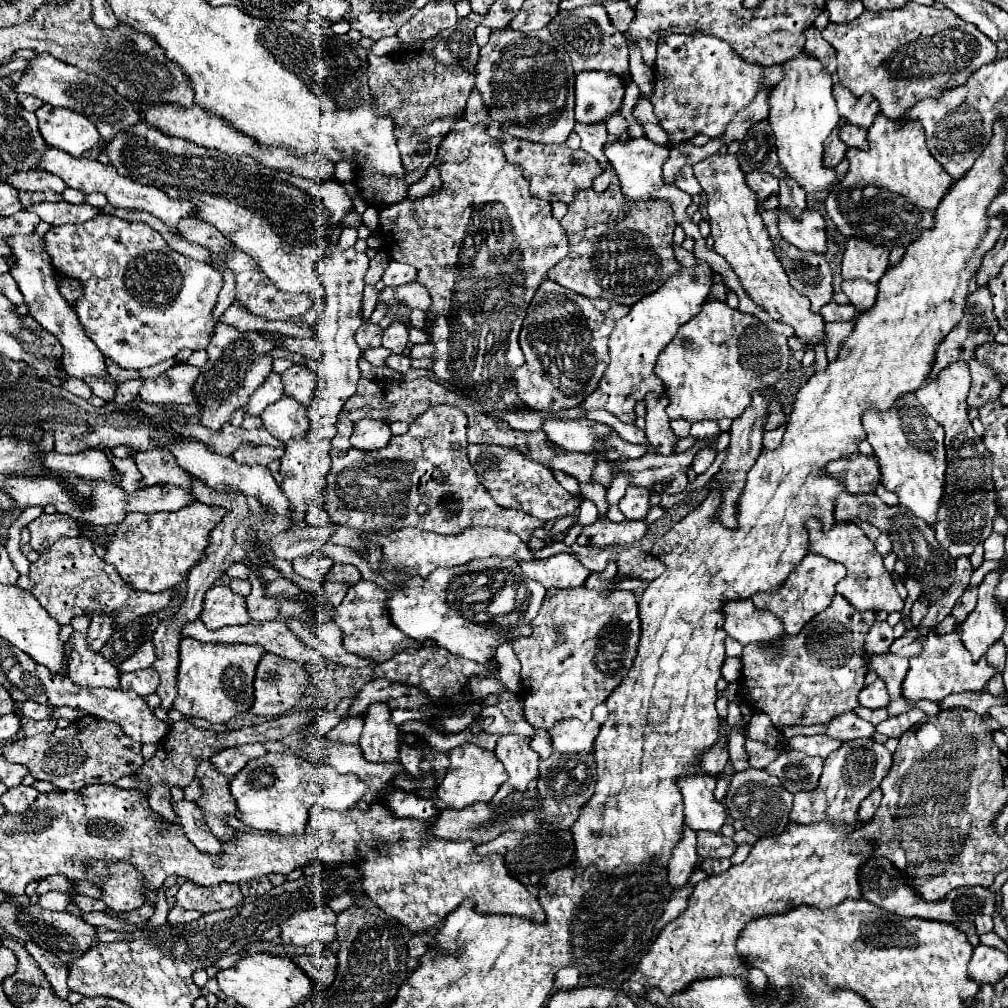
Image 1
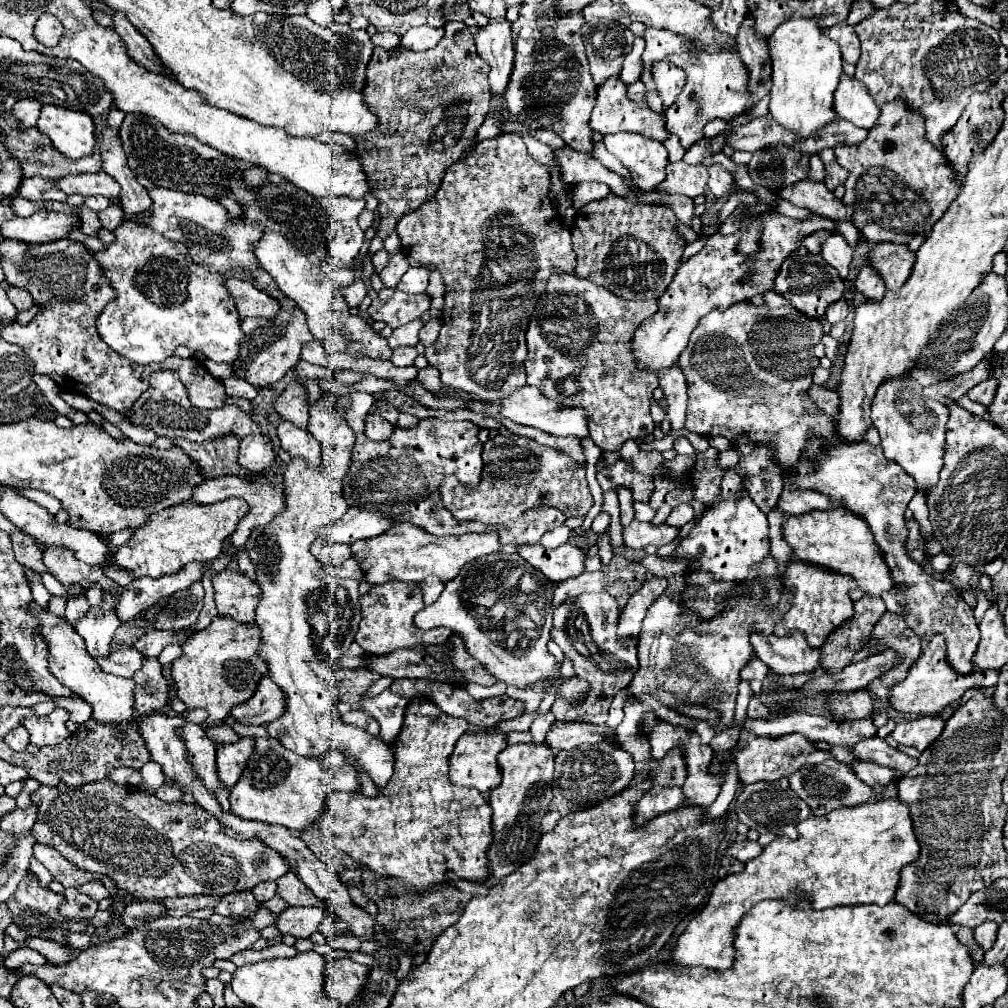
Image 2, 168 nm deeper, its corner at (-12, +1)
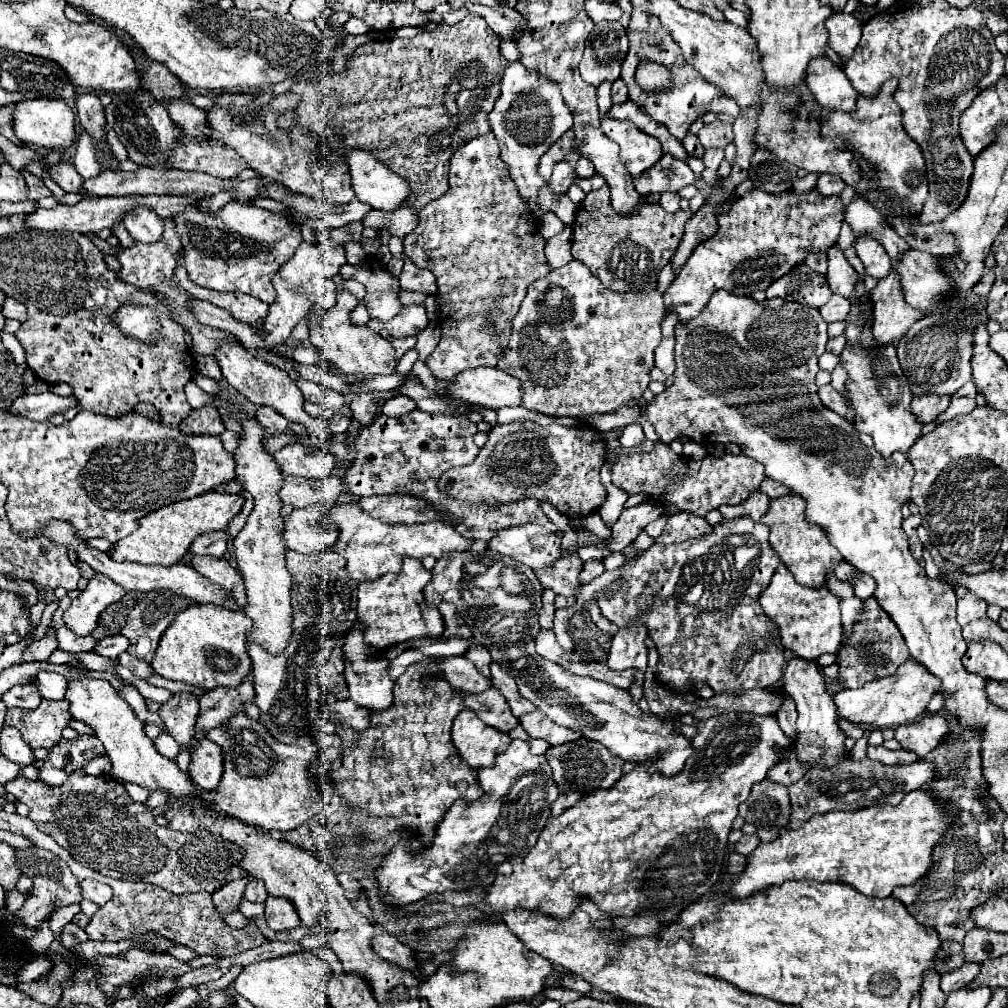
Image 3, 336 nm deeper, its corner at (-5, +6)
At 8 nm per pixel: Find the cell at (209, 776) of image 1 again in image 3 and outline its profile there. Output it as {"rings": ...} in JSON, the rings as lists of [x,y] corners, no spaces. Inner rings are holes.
{"rings":[[[181,693],[161,705],[159,715],[169,735],[191,753],[195,743],[195,725],[199,717],[199,701],[191,693]]]}

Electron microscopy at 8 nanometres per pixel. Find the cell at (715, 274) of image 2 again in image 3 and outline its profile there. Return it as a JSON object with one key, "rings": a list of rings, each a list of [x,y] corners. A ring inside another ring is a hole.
{"rings":[[[753,189],[739,197],[727,215],[719,217],[717,235],[695,247],[663,293],[665,309],[677,315],[681,323],[687,323],[705,309],[709,297],[719,289],[735,295],[751,295],[757,289],[765,291],[779,275],[805,261],[807,251],[827,251],[837,241],[841,225],[843,201],[839,197],[823,197],[815,189],[803,195],[789,191],[773,195]]]}

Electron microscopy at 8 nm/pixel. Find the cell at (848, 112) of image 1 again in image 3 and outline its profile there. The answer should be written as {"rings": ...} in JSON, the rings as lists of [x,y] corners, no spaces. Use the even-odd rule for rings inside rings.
{"rings":[[[813,59],[807,67],[807,87],[823,111],[855,111],[857,91],[847,79],[843,67],[831,59]]]}

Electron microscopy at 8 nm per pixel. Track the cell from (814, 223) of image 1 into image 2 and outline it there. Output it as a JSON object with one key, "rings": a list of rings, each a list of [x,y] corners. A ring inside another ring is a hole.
{"rings":[[[832,234],[826,244],[822,244],[822,258],[838,270],[842,280],[848,278],[850,262],[852,262],[852,248],[846,244],[846,240],[840,234]]]}

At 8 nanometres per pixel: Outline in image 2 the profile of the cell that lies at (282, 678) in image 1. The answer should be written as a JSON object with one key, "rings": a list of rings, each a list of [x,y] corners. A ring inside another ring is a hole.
{"rings":[[[266,674],[246,704],[238,704],[238,708],[230,710],[230,716],[246,726],[264,726],[284,712],[284,692],[270,680]]]}

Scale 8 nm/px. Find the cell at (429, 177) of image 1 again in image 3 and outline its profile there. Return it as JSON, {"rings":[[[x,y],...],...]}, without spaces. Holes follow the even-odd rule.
{"rings":[[[507,63],[501,81],[501,93],[493,105],[493,111],[487,117],[491,131],[499,141],[501,159],[509,167],[511,179],[517,183],[519,191],[529,201],[533,215],[541,217],[543,213],[553,211],[559,219],[563,219],[565,225],[571,225],[575,219],[577,205],[571,203],[567,195],[557,199],[547,189],[547,181],[537,175],[539,157],[573,125],[573,115],[565,107],[561,91],[541,75],[535,75],[535,71],[523,69],[519,63]]]}

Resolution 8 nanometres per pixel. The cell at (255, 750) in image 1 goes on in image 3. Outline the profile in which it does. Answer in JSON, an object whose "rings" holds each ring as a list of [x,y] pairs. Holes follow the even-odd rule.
{"rings":[[[197,739],[195,751],[191,751],[189,775],[201,789],[213,791],[223,775],[221,747],[217,743],[211,743],[209,739]]]}

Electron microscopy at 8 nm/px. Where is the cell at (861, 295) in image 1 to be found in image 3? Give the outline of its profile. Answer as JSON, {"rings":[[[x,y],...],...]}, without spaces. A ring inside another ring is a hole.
{"rings":[[[859,237],[855,241],[855,249],[857,249],[859,259],[865,265],[867,275],[871,275],[875,279],[883,279],[883,277],[889,275],[889,271],[891,271],[891,259],[889,259],[889,255],[883,251],[883,247],[875,239],[871,239],[871,237]]]}

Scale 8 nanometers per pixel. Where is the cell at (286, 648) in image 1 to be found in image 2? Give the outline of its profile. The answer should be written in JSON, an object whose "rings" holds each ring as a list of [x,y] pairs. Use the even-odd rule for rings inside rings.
{"rings":[[[152,630],[148,634],[144,634],[136,644],[134,648],[138,652],[142,652],[144,656],[158,656],[162,652],[164,646],[168,644],[184,644],[188,638],[190,638],[192,632],[184,632],[184,630]]]}

